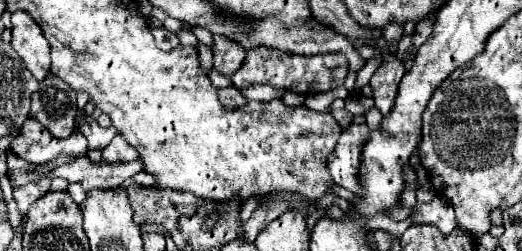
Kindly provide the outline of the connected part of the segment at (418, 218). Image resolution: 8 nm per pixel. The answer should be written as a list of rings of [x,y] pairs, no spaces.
[[[447,198],[445,200],[433,200],[429,204],[417,202],[417,212],[411,218],[415,220],[415,224],[433,224],[443,234],[451,234],[457,226],[455,212],[453,212],[451,202]]]

